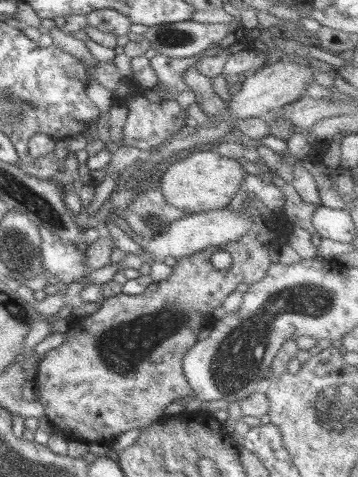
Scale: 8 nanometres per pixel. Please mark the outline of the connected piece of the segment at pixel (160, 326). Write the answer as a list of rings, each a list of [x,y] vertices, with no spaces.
[[[248,193],[245,194],[246,206],[244,213],[247,214],[247,218],[249,218],[249,222],[251,222],[249,229],[247,229],[247,233],[217,248],[225,251],[225,253],[229,253],[231,256],[231,266],[229,266],[228,269],[219,270],[213,268],[213,265],[209,262],[211,250],[204,253],[197,252],[184,258],[178,258],[176,263],[170,267],[171,273],[169,273],[169,277],[157,283],[152,281],[151,284],[145,288],[143,293],[139,293],[137,295],[127,295],[120,292],[119,294],[112,295],[111,297],[103,298],[99,308],[94,313],[81,315],[78,318],[76,316],[69,318],[68,328],[66,329],[63,343],[57,345],[57,347],[52,348],[51,350],[48,350],[46,354],[43,354],[39,358],[37,372],[33,378],[34,389],[36,390],[38,396],[37,402],[43,406],[44,416],[47,418],[47,422],[49,422],[50,425],[54,426],[61,434],[69,433],[69,435],[74,435],[79,439],[83,439],[85,443],[90,442],[98,444],[102,443],[102,440],[104,439],[109,439],[109,437],[116,437],[120,433],[130,430],[134,431],[155,422],[163,416],[164,410],[168,404],[190,395],[190,388],[187,386],[185,375],[183,375],[183,371],[181,369],[181,358],[183,358],[183,355],[187,353],[187,349],[193,345],[193,342],[197,340],[197,333],[199,330],[212,323],[211,311],[213,308],[221,305],[223,299],[225,299],[225,297],[229,295],[229,293],[231,293],[235,287],[239,285],[239,283],[249,285],[259,281],[259,279],[265,275],[265,272],[270,264],[268,253],[276,251],[277,246],[283,245],[283,243],[286,243],[287,241],[288,224],[282,220],[279,214],[271,213],[271,211],[267,210],[265,213],[261,214],[259,211],[255,210],[253,208],[254,204],[249,201],[254,198],[257,199],[255,195]]]

